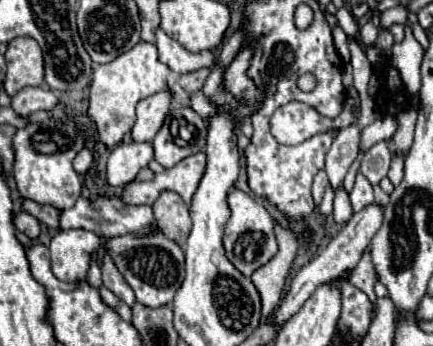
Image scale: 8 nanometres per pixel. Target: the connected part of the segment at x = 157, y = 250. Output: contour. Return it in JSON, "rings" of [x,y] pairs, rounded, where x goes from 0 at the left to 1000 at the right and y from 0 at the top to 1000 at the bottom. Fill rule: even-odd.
{"rings":[[[358,671],[349,682],[275,682],[247,699],[247,723],[261,740],[275,786],[289,798],[293,821],[307,832],[316,873],[330,884],[381,884],[400,873],[404,844],[413,838],[427,803],[427,740],[413,705],[390,694],[376,671]]]}

